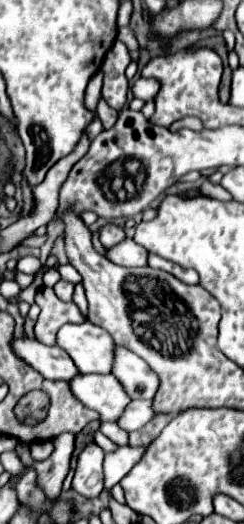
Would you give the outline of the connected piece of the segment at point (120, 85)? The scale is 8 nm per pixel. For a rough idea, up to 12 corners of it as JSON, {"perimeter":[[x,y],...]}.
{"perimeter":[[116,41],[102,61],[106,103],[126,105],[128,49]]}

